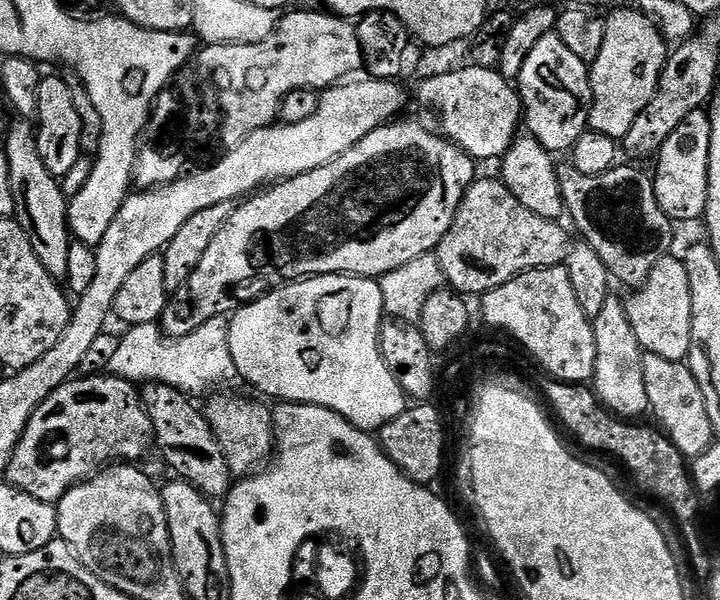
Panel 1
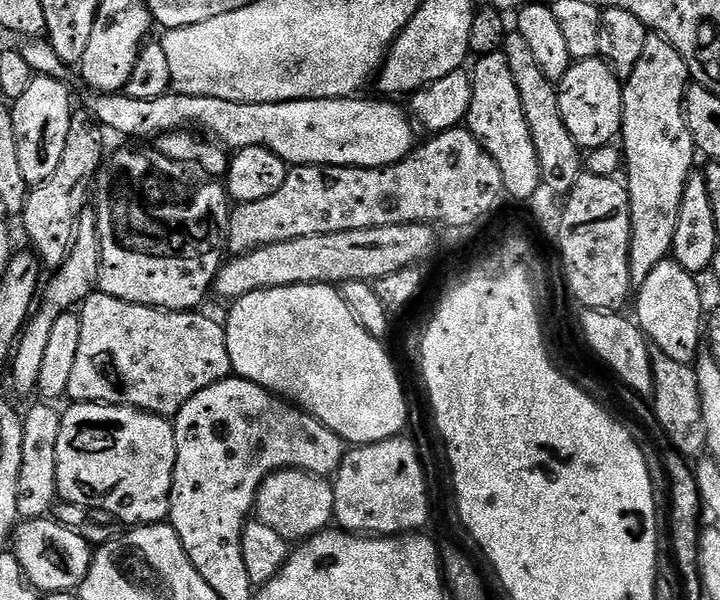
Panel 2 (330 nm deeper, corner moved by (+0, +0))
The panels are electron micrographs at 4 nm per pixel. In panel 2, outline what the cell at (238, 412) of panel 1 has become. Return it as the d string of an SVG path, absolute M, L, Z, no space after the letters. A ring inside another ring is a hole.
M281 468L278 472L270 473L262 482L254 505L255 519L276 530L289 542L303 542L309 536L317 536L333 523L335 515L332 484L325 477L313 476L311 472L300 472L296 468Z

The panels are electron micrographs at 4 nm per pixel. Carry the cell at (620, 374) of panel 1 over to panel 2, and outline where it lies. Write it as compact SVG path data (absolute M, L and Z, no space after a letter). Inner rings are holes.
M650 34L646 46L642 49L642 58L638 66L623 81L624 85L624 121L620 127L622 143L622 164L628 168L626 187L630 198L630 218L632 219L632 237L630 238L630 278L633 285L639 286L654 271L658 262L669 259L674 242L674 230L678 226L678 210L682 210L682 194L686 182L693 176L692 163L698 160L696 143L686 126L684 117L684 93L690 87L688 67L674 50L674 46L663 36Z

